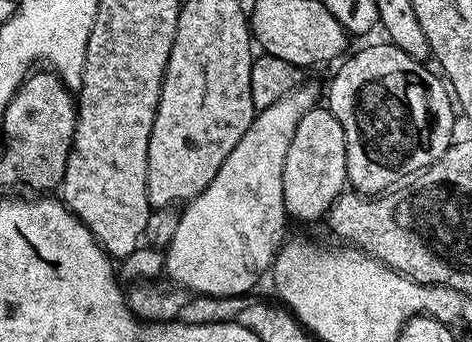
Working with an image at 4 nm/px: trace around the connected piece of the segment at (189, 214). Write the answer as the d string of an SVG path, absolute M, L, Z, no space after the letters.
M302 84L294 88L291 92L287 92L287 96L282 96L279 100L275 100L275 104L271 104L271 108L263 108L262 110L256 111L253 116L253 123L251 128L247 128L247 132L243 132L243 140L239 140L239 144L235 144L235 148L231 148L231 152L227 156L227 160L223 160L223 165L220 166L219 172L215 172L215 180L211 180L211 184L207 184L207 188L203 188L203 192L199 192L199 196L195 196L189 203L180 211L181 219L179 220L179 228L175 228L175 236L171 240L171 244L164 251L165 256L165 268L164 273L167 275L168 281L176 284L178 287L191 290L194 295L209 295L211 297L235 297L237 295L248 295L253 285L260 280L261 277L266 277L267 271L272 267L273 259L279 249L279 243L282 241L283 235L281 235L281 229L284 228L285 222L287 223L287 215L285 212L285 201L283 200L283 168L287 164L287 148L291 148L291 139L295 136L295 128L299 128L299 120L303 120L303 116L308 110L314 109L318 105L317 102L317 90L313 86L308 84Z

